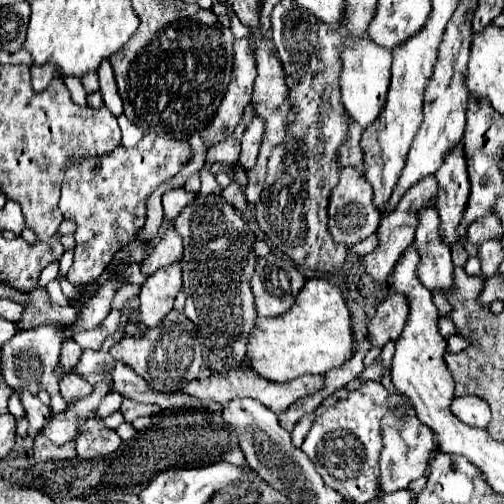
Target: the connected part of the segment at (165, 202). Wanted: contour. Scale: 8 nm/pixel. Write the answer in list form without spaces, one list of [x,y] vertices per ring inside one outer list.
[[[184,188],[180,190],[172,190],[172,192],[166,192],[162,196],[162,206],[164,206],[164,220],[174,220],[184,206],[188,206],[196,196],[186,192]]]

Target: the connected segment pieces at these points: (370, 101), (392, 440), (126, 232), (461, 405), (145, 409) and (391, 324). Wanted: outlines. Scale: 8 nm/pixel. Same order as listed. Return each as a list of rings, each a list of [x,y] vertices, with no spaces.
[[[368,36],[360,38],[350,38],[348,50],[342,56],[344,60],[344,70],[340,78],[340,88],[342,88],[342,102],[346,112],[354,122],[358,122],[362,128],[366,128],[370,122],[374,122],[386,104],[386,94],[390,86],[390,64],[392,64],[392,54],[390,50],[374,44],[368,40]]]
[[[398,408],[398,412],[388,412],[382,418],[382,444],[384,444],[384,448],[382,448],[382,454],[380,454],[380,492],[378,492],[378,496],[382,496],[382,492],[394,492],[398,488],[408,488],[410,482],[424,476],[430,454],[434,450],[434,434],[432,434],[432,430],[428,426],[424,426],[416,418],[414,410]]]
[[[146,134],[136,148],[118,146],[102,158],[88,158],[68,168],[62,184],[60,208],[64,218],[76,222],[74,264],[66,280],[74,286],[92,284],[114,260],[114,254],[134,240],[146,222],[146,200],[166,180],[170,180],[192,156],[188,140],[174,140]]]
[[[462,396],[452,402],[452,412],[456,418],[460,418],[468,426],[486,428],[490,424],[490,408],[486,402],[482,402],[478,396]]]
[[[124,400],[120,412],[124,414],[126,422],[134,422],[138,416],[154,416],[154,414],[160,414],[162,408],[156,406],[156,404],[140,404],[140,402],[134,402],[134,400]]]
[[[394,294],[390,298],[386,298],[376,314],[372,316],[372,320],[368,322],[368,340],[370,346],[376,348],[384,348],[384,344],[388,340],[398,340],[404,324],[408,318],[408,302],[402,294]]]

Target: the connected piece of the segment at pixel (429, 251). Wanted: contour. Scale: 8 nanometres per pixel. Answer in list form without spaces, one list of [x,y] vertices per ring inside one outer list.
[[[422,208],[418,212],[418,228],[416,228],[416,246],[420,252],[418,280],[428,290],[446,292],[452,288],[454,264],[450,260],[450,248],[444,248],[444,240],[438,232],[440,220],[436,208]]]

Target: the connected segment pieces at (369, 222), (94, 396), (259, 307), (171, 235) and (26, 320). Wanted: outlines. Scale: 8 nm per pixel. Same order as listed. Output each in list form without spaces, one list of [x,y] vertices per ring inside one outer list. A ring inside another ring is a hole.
[[[344,168],[340,172],[340,182],[332,190],[330,206],[328,206],[328,228],[336,242],[346,244],[352,248],[356,242],[368,238],[376,232],[380,224],[380,212],[372,204],[372,186],[370,182],[356,170],[356,168]]]
[[[98,384],[90,396],[68,404],[68,410],[64,414],[52,416],[48,426],[42,428],[40,434],[50,438],[54,444],[64,444],[68,440],[76,440],[80,426],[88,418],[94,418],[94,408],[98,408],[100,400],[106,394],[108,394],[108,386],[106,384]]]
[[[276,254],[258,258],[252,276],[254,306],[258,316],[284,314],[294,304],[294,298],[302,286],[304,276],[288,258]]]
[[[168,228],[164,232],[162,240],[152,250],[152,254],[140,264],[140,270],[142,270],[142,274],[152,276],[156,270],[160,270],[164,266],[170,266],[180,256],[182,256],[182,238],[172,228]]]
[[[36,288],[30,292],[32,302],[24,308],[24,314],[18,322],[22,330],[36,328],[38,324],[62,324],[72,326],[80,318],[78,306],[58,306],[52,304],[44,288]]]

